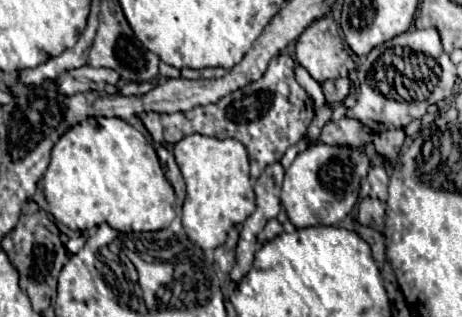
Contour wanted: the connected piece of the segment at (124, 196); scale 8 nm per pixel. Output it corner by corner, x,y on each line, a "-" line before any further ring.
87,118
53,146
43,184
49,212
71,230
107,223
119,232
167,228
175,214
173,186
167,182
155,148
121,118

